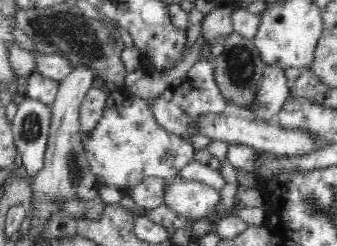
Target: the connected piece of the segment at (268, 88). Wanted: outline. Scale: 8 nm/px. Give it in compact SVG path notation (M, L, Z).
M266 64L262 72L260 99L264 102L264 109L255 112L257 119L277 114L290 97L291 81L287 72L275 64Z

